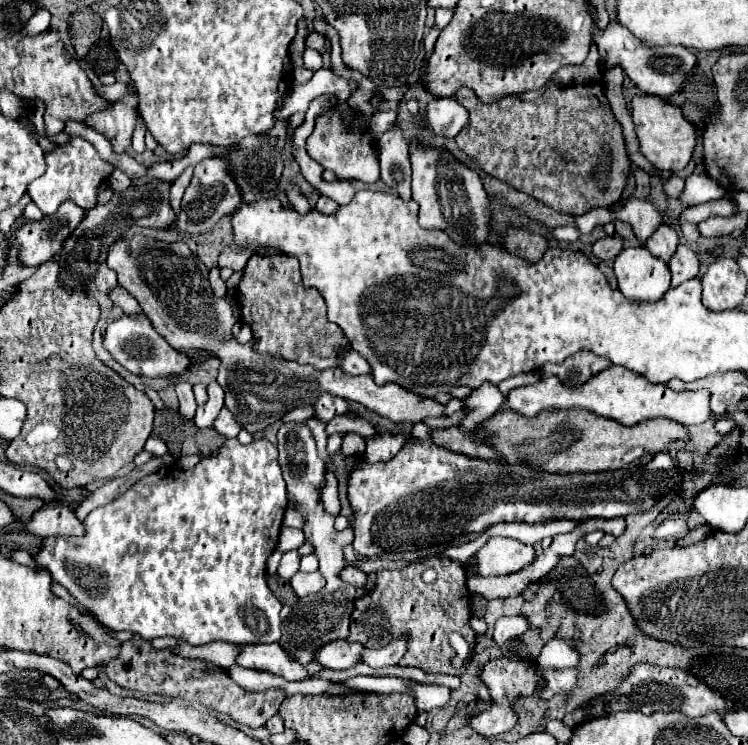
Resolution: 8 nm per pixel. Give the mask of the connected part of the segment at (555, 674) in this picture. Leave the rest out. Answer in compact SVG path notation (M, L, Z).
M562 669L562 671L546 671L546 689L540 691L542 699L550 699L560 691L570 691L576 685L576 669Z

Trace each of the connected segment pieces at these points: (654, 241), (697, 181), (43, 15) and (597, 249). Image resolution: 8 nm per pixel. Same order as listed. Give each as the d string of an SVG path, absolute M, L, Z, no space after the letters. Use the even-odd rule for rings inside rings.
M662 225L648 241L646 241L646 249L654 255L654 257L658 257L658 259L662 259L664 263L668 263L670 259L672 259L672 253L676 253L676 245L678 245L680 241L678 241L678 233L672 229L672 227L668 227L668 225Z
M688 175L684 179L684 189L682 189L678 201L684 207L692 207L704 203L708 193L710 193L708 199L720 199L720 197L724 197L726 189L720 187L716 183L716 179L712 179L712 177L706 177L706 175Z
M42 7L38 9L22 28L21 34L23 36L34 36L45 31L50 26L51 15L49 11Z
M616 235L598 239L598 241L592 245L592 255L594 255L598 261L614 259L620 251L622 251L622 243L620 243L620 239L618 239Z

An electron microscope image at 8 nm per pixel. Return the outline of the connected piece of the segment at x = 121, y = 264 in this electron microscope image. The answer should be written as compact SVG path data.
M132 235L126 239L118 239L112 243L112 249L108 251L108 267L116 271L118 275L118 285L124 287L144 309L144 313L148 315L148 319L152 321L154 329L164 335L164 339L178 351L188 353L190 357L194 357L192 353L196 349L206 349L212 351L216 357L222 359L222 367L220 367L220 379L218 383L222 385L226 397L224 397L224 405L228 407L228 411L236 413L236 421L240 423L240 413L248 413L248 431L252 435L264 431L268 425L280 421L288 409L298 409L304 405L312 405L320 393L334 393L340 395L344 399L350 401L358 401L362 403L366 409L388 417L394 423L420 423L426 417L444 417L444 407L434 401L434 399L424 399L418 397L406 389L402 389L396 383L384 383L384 385L376 385L372 375L346 375L342 369L338 367L328 367L328 369L314 369L312 365L300 365L296 361L286 361L282 357L270 357L270 355L260 355L256 351L252 351L252 341L246 345L240 345L234 337L232 337L232 327L236 323L236 319L230 319L230 313L234 313L234 305L230 299L216 299L212 297L212 289L208 283L208 269L206 265L188 249L186 243L164 243L146 235Z

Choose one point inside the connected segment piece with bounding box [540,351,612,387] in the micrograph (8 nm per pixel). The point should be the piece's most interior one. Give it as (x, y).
(574, 371)

